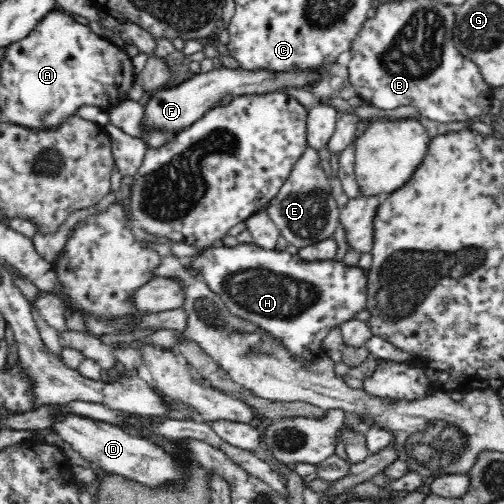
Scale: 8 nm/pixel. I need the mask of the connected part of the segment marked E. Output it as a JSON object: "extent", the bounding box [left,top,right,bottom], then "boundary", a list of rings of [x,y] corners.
{"extent":[267,148,339,249],"boundary":[[[307,148],[304,155],[298,159],[298,162],[295,162],[290,177],[282,186],[278,196],[270,202],[267,213],[273,223],[280,229],[281,236],[284,236],[288,243],[298,249],[319,244],[333,236],[332,234],[336,232],[336,228],[339,225],[339,208],[332,197],[331,179],[326,178],[321,168],[318,151]]]}

